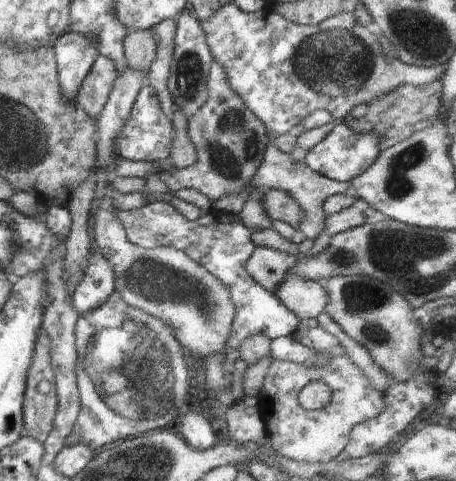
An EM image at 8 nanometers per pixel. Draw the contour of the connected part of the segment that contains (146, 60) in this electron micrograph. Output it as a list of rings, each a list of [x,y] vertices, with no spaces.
[[[149,30],[128,31],[123,40],[123,49],[127,66],[146,75],[157,51],[152,33]]]

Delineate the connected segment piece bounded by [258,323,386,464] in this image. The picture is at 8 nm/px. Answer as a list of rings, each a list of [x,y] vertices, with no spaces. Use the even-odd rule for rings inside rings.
[[[304,323],[292,334],[292,338],[308,348],[328,353],[328,362],[318,368],[274,359],[258,394],[261,417],[271,446],[278,455],[303,463],[327,463],[344,450],[350,430],[356,424],[375,418],[384,410],[386,399],[374,386],[370,386],[362,370],[350,362],[340,342],[322,327],[311,328]],[[313,380],[323,380],[330,388],[332,397],[328,406],[309,411],[300,406],[298,395]]]

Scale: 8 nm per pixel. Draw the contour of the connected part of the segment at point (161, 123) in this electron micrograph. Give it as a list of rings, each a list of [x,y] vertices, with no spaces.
[[[144,84],[138,91],[130,116],[116,137],[115,148],[117,156],[128,160],[147,160],[165,162],[171,153],[173,137],[173,122],[161,111],[159,98],[154,88]]]

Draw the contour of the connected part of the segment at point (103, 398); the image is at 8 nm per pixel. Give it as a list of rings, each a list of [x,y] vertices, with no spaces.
[[[115,290],[100,306],[79,315],[75,349],[81,407],[66,447],[84,443],[98,452],[128,437],[176,427],[195,374],[170,325],[126,304]]]

